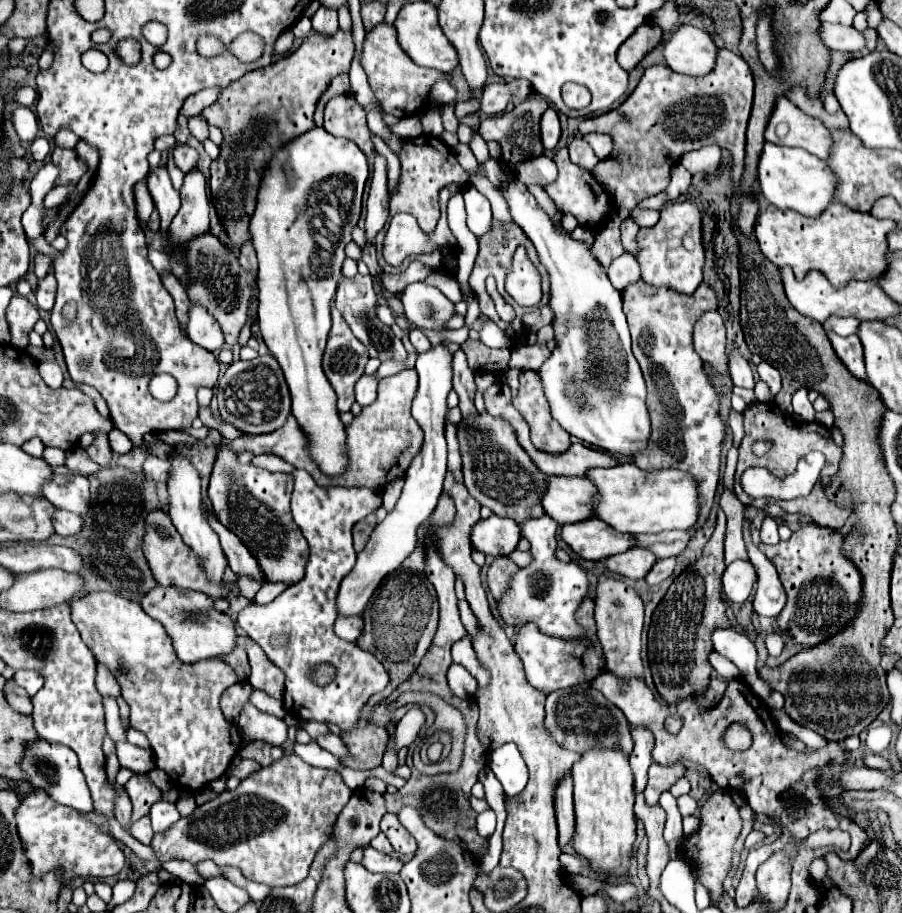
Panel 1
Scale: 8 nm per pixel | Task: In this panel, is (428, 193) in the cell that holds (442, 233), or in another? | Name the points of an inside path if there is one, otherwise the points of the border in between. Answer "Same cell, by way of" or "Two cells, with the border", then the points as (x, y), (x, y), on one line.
Two cells, with the border (394, 216), (398, 213), (411, 214), (416, 218), (419, 227), (424, 233), (427, 235), (432, 234), (441, 216), (440, 192), (453, 183), (466, 181)

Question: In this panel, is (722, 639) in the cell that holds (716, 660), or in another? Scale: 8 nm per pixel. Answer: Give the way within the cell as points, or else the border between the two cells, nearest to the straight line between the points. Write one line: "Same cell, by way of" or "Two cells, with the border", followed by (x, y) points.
Two cells, with the border (713, 651), (734, 662), (744, 673), (744, 680)

